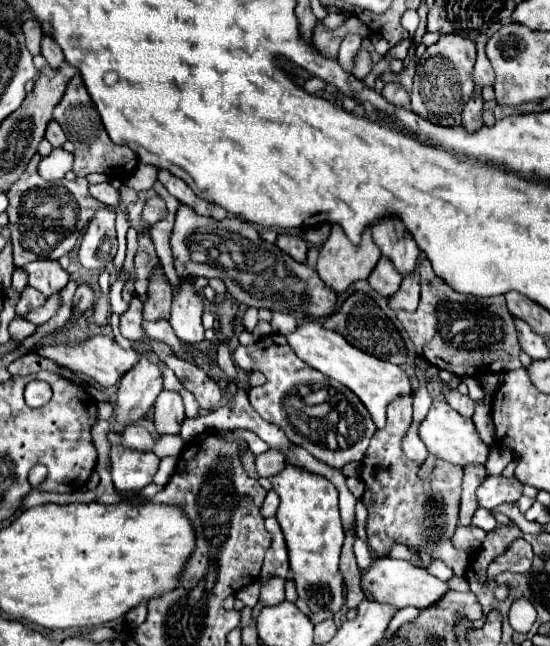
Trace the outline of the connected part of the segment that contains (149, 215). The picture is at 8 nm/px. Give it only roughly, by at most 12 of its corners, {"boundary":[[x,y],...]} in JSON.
{"boundary":[[159,195],[145,203],[141,219],[147,227],[167,215]]}

